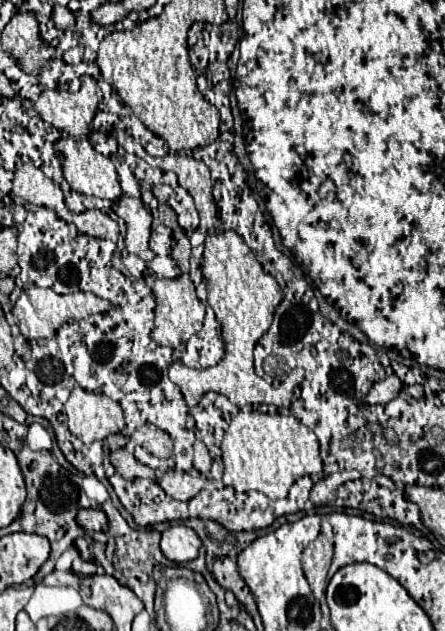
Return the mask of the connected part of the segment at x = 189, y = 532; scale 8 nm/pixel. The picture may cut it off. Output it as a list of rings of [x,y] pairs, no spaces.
[[[178,524],[178,526],[170,526],[168,530],[164,530],[160,546],[168,560],[182,564],[182,562],[190,562],[198,556],[202,540],[198,538],[198,534],[192,528]]]

